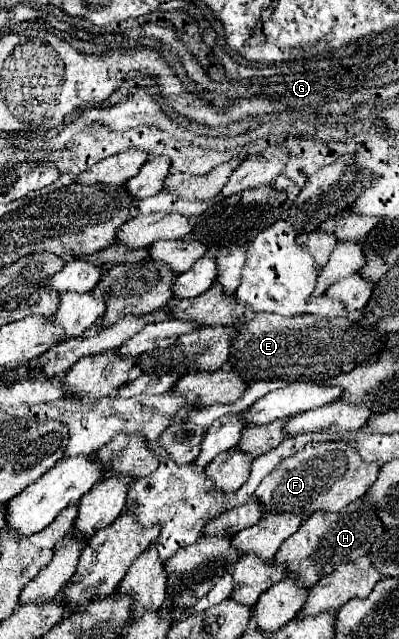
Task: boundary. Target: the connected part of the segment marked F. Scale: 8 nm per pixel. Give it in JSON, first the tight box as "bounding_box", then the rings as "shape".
{"bounding_box":[254,441,378,517],"shape":[[[348,441],[308,443],[302,451],[284,459],[270,475],[266,475],[254,497],[272,513],[292,513],[302,517],[316,511],[338,513],[368,491],[378,469],[378,463],[364,463]]]}

